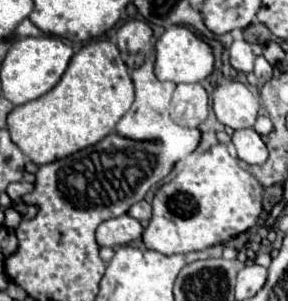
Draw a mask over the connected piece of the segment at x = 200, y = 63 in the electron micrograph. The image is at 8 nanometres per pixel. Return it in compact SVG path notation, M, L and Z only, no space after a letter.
M169 27L165 29L165 33L157 39L155 43L155 51L157 51L157 59L155 59L155 75L161 81L173 81L173 83L199 83L205 77L211 75L213 65L215 65L215 57L213 57L213 49L207 41L203 41L197 33L193 33L187 27Z

